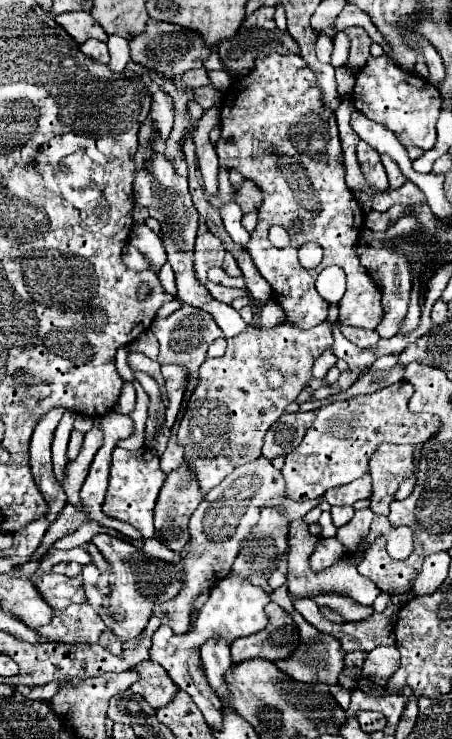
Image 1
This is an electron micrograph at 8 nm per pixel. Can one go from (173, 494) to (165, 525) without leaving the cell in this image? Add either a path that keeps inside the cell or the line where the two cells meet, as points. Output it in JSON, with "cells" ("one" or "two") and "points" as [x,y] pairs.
{"cells":"one","points":[[171,510]]}

